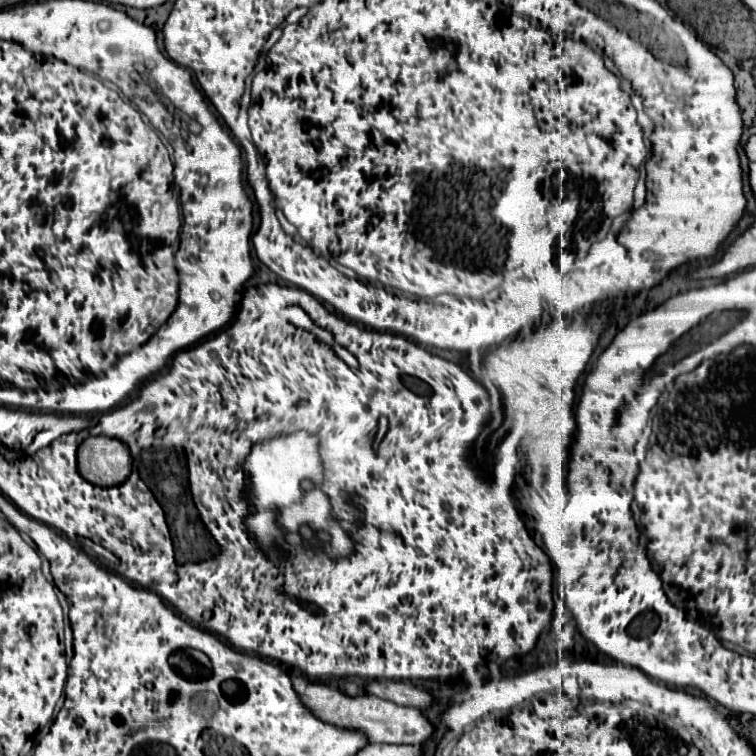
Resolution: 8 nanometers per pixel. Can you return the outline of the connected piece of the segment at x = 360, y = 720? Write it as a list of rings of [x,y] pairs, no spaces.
[[[291,676],[293,690],[297,690],[301,702],[317,714],[323,722],[345,726],[349,730],[361,730],[367,738],[369,744],[423,744],[431,734],[433,726],[427,722],[427,718],[421,714],[421,710],[411,708],[411,706],[397,706],[395,702],[381,700],[371,694],[361,694],[361,696],[347,696],[339,692],[337,688],[331,688],[321,682],[309,682],[305,676]]]

